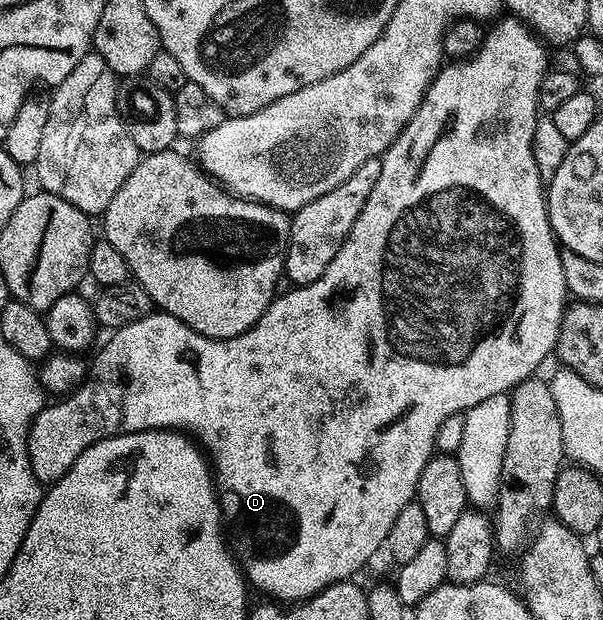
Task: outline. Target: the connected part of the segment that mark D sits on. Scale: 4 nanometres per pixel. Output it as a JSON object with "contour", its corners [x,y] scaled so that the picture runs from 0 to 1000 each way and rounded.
{"contour":[[[851,26],[837,27],[828,27],[818,37],[821,42],[814,48],[808,47],[804,50],[798,74],[784,87],[778,92],[741,98],[728,111],[726,118],[721,119],[720,127],[713,132],[713,139],[706,144],[706,153],[697,168],[697,174],[690,174],[690,181],[683,187],[680,198],[667,208],[665,216],[648,232],[645,242],[632,250],[633,269],[630,271],[630,290],[624,290],[624,303],[617,303],[617,316],[610,316],[604,335],[597,335],[597,348],[590,355],[590,361],[584,361],[584,374],[577,374],[570,394],[564,394],[564,406],[557,406],[556,416],[551,418],[551,426],[544,426],[544,432],[537,432],[537,445],[531,445],[531,452],[517,452],[517,458],[511,458],[509,461],[488,461],[481,465],[476,474],[463,473],[454,485],[448,489],[446,497],[431,510],[431,516],[425,516],[425,523],[418,523],[418,529],[411,529],[405,537],[390,545],[347,545],[345,542],[332,542],[332,535],[312,529],[312,523],[292,516],[292,510],[267,503],[250,503],[239,508],[232,516],[226,516],[219,523],[202,526],[197,532],[187,534],[181,540],[182,547],[171,555],[169,566],[158,574],[156,584],[153,577],[153,582],[148,585],[143,615],[128,629],[108,637],[101,645],[85,647],[90,648],[85,655],[83,650],[71,653],[70,661],[56,673],[56,681],[50,685],[46,710],[43,711],[51,747],[104,745],[104,748],[114,748],[124,745],[153,716],[159,716],[167,706],[186,706],[191,700],[224,700],[234,694],[294,694],[297,697],[313,697],[345,727],[345,739],[352,747],[352,758],[358,766],[360,782],[365,785],[365,815],[373,840],[378,844],[378,861],[385,869],[385,885],[411,934],[413,944],[420,950],[423,945],[425,950],[436,952],[441,961],[446,961],[449,966],[466,968],[474,974],[486,974],[501,969],[504,965],[514,965],[521,958],[529,958],[532,952],[544,948],[551,942],[585,934],[589,931],[587,924],[599,913],[610,911],[614,898],[627,885],[632,889],[638,882],[640,866],[643,865],[643,858],[650,858],[650,845],[655,842],[657,832],[663,832],[663,826],[675,813],[688,808],[697,761],[703,761],[703,748],[710,748],[710,742],[723,726],[720,711],[723,710],[723,697],[730,690],[730,684],[736,677],[743,677],[743,671],[771,668],[784,655],[796,652],[796,645],[809,645],[809,639],[823,639],[824,635],[851,631],[854,623],[864,619],[867,613],[881,608],[891,598],[886,595],[910,571],[914,576],[920,569],[925,556],[925,537],[929,535],[932,508],[939,505],[942,492],[942,469],[935,458],[932,403],[929,402],[925,385],[919,381],[919,369],[912,365],[912,350],[905,340],[902,290],[896,284],[892,266],[889,265],[889,252],[886,250],[886,215],[892,205],[896,189],[892,150],[896,148],[896,135],[902,129],[914,100],[910,90],[905,89],[905,79],[909,79],[907,69],[894,56],[887,55],[871,35]]]}

